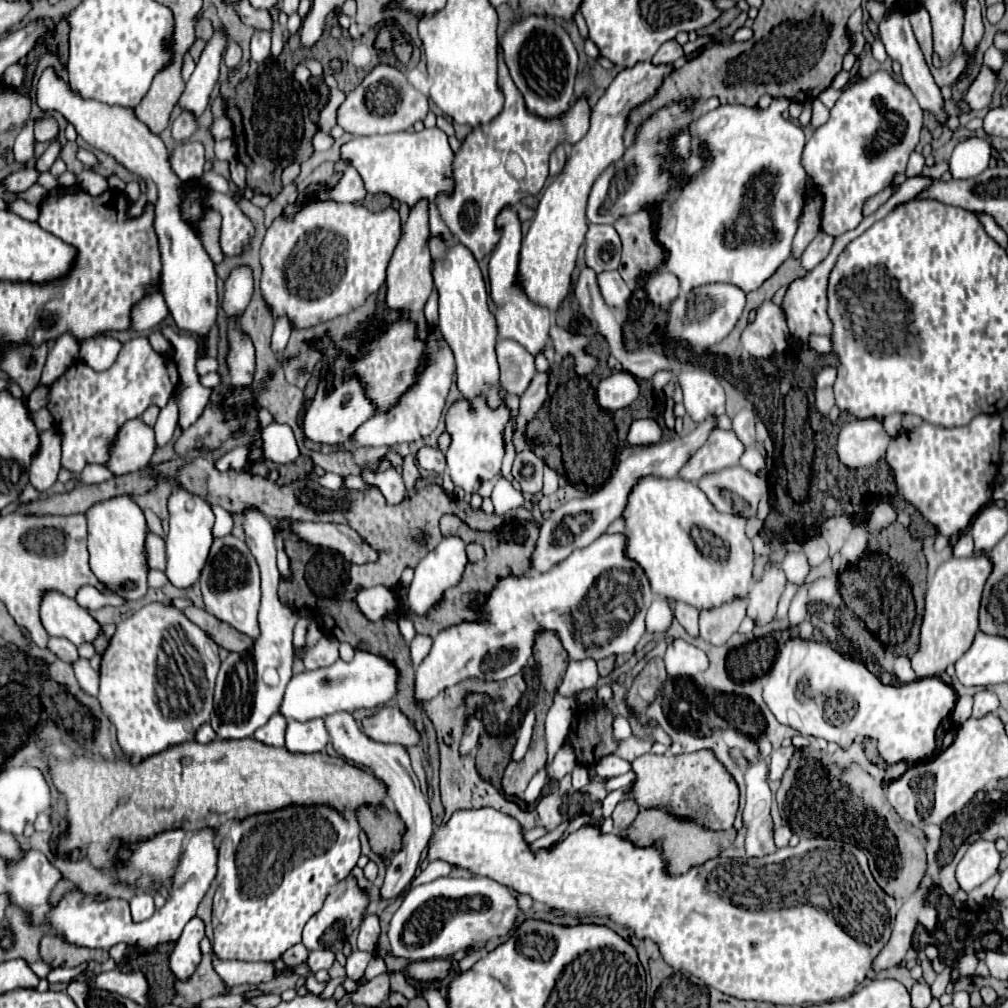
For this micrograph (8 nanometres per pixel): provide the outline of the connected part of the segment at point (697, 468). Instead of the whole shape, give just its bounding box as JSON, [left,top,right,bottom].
[679,428,745,482]

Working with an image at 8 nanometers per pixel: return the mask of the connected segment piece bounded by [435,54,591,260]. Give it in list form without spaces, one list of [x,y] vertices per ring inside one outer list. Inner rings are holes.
[[[499,54],[499,88],[505,96],[505,106],[501,114],[497,114],[489,124],[481,124],[473,128],[461,148],[455,152],[453,164],[449,172],[453,174],[455,188],[451,194],[437,194],[435,204],[439,208],[441,220],[449,226],[453,236],[471,250],[471,254],[481,260],[489,254],[497,242],[501,228],[497,226],[497,216],[503,206],[515,206],[523,200],[525,194],[539,194],[549,176],[549,156],[559,144],[577,144],[589,130],[591,106],[585,96],[575,98],[567,112],[555,118],[541,118],[537,114],[529,114],[523,94],[517,90],[515,82],[509,76],[509,70]],[[509,154],[519,154],[527,172],[523,180],[513,178],[505,168],[505,158]]]

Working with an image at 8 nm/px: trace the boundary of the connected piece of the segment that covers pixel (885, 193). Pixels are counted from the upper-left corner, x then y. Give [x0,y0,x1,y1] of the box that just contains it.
[863,186,897,216]

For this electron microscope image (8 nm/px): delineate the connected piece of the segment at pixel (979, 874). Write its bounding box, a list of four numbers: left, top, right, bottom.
[957,840,1001,892]

